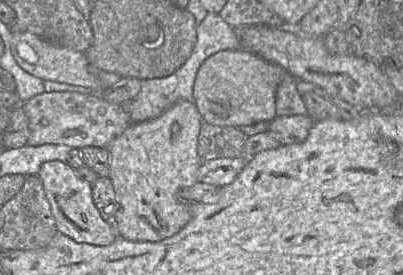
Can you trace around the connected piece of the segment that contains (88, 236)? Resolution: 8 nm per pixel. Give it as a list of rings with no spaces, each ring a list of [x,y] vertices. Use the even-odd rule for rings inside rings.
[[[48,161],[42,164],[37,174],[42,181],[51,212],[56,221],[57,230],[77,243],[95,246],[109,246],[117,235],[112,223],[102,219],[92,198],[93,185],[81,180],[75,169],[66,162]]]

